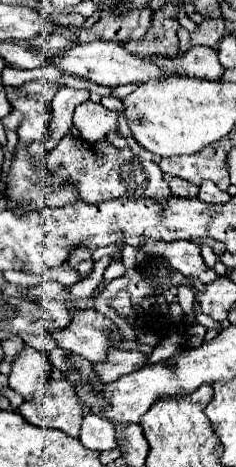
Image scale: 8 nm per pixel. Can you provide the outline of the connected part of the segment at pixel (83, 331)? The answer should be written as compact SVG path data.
M71 307L69 315L71 323L57 333L51 333L57 345L89 359L91 363L103 361L105 351L109 349L107 331L115 329L115 325L97 309Z

